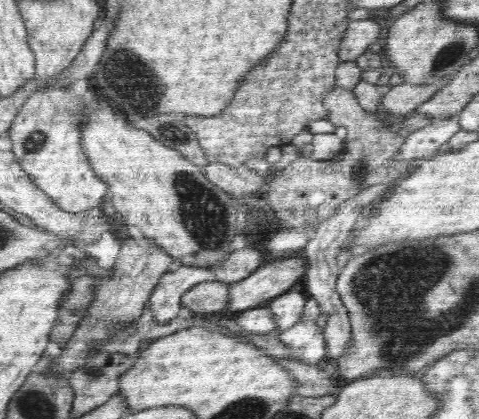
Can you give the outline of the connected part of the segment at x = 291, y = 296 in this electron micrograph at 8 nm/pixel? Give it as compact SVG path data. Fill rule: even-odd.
M292 288L271 300L269 309L273 317L277 319L275 320L277 323L275 332L284 332L300 322L308 298L309 295L304 290L299 291Z

